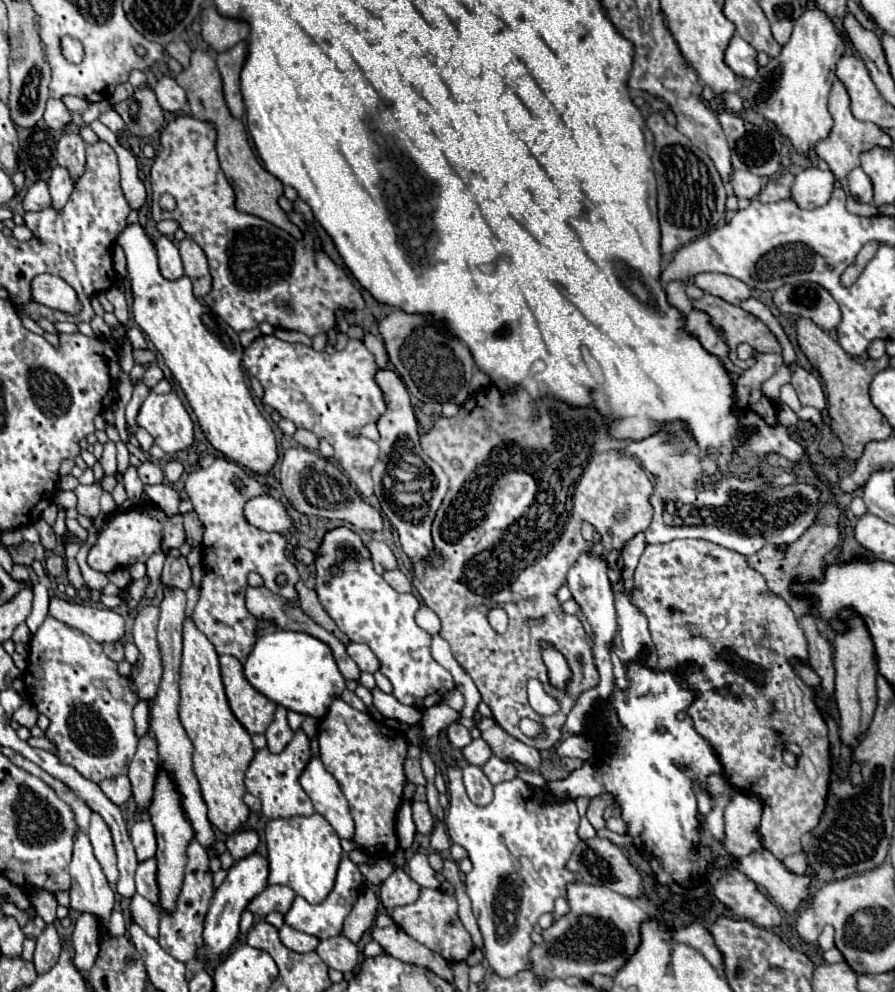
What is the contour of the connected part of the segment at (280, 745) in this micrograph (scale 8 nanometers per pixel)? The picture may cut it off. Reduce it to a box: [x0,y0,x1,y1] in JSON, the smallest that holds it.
[265,706,293,752]

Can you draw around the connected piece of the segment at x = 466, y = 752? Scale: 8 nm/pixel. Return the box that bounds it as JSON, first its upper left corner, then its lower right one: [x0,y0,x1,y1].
[463,740,491,766]

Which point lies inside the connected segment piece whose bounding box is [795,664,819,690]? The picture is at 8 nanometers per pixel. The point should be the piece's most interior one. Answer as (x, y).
(806, 672)

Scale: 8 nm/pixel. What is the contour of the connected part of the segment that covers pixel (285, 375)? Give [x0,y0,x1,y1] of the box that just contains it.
[243,336,385,496]

